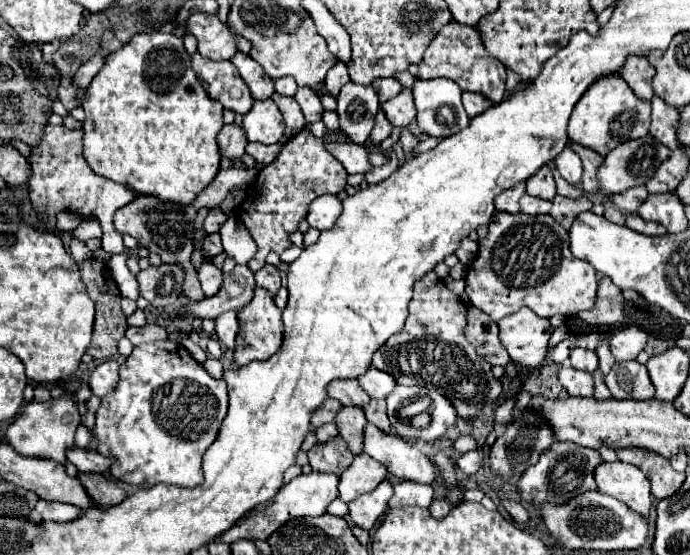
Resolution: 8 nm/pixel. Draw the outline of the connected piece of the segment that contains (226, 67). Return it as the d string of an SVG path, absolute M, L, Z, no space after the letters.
M197 52L191 58L193 70L211 98L219 100L223 108L235 110L237 114L249 112L253 106L251 92L231 62L213 62Z

